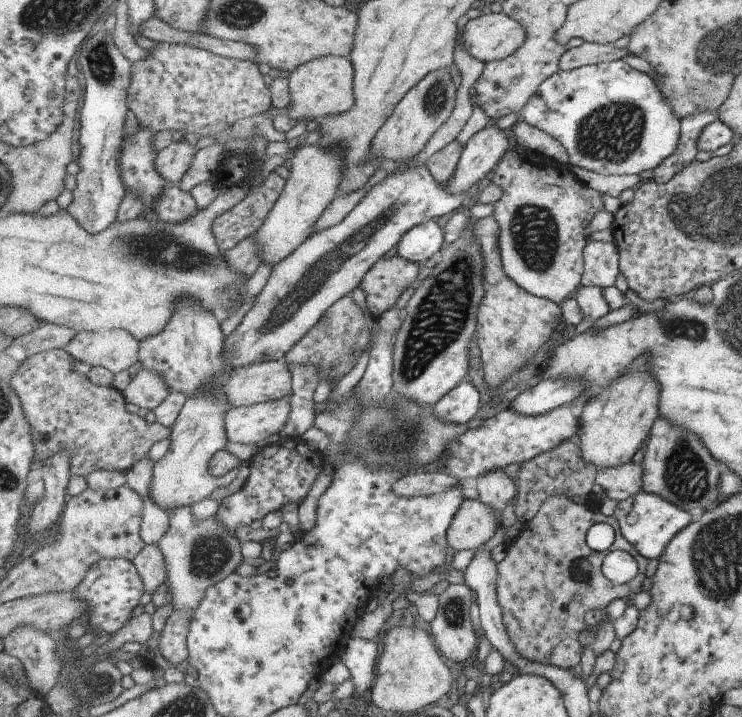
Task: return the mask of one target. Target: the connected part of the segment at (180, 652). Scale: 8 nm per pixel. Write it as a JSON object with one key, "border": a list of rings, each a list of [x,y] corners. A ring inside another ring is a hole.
{"border":[[[193,506],[168,511],[172,519],[170,532],[160,542],[167,558],[167,584],[170,586],[170,598],[174,600],[175,613],[162,633],[159,646],[165,658],[178,666],[188,665],[191,626],[208,589],[236,573],[245,560],[242,556],[243,542],[219,521],[217,514],[200,523],[194,516]]]}

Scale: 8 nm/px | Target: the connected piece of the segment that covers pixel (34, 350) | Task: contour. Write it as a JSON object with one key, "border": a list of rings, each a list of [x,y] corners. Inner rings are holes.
{"border":[[[42,323],[30,334],[16,337],[15,341],[7,348],[6,353],[23,363],[31,356],[45,353],[54,349],[66,350],[69,342],[78,334],[74,329],[64,325]]]}

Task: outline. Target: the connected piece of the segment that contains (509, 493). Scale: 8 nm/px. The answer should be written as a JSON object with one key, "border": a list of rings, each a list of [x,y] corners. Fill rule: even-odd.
{"border":[[[503,470],[494,471],[478,478],[478,491],[479,499],[501,515],[519,499],[520,483],[512,480]]]}

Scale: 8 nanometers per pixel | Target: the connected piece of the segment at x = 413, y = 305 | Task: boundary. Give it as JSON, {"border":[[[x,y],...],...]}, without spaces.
{"border":[[[463,232],[449,248],[442,248],[432,276],[422,281],[422,285],[415,291],[407,306],[407,315],[395,344],[392,391],[412,403],[432,408],[464,382],[464,378],[470,372],[470,346],[478,330],[485,288],[485,260],[482,245],[474,232]]]}

